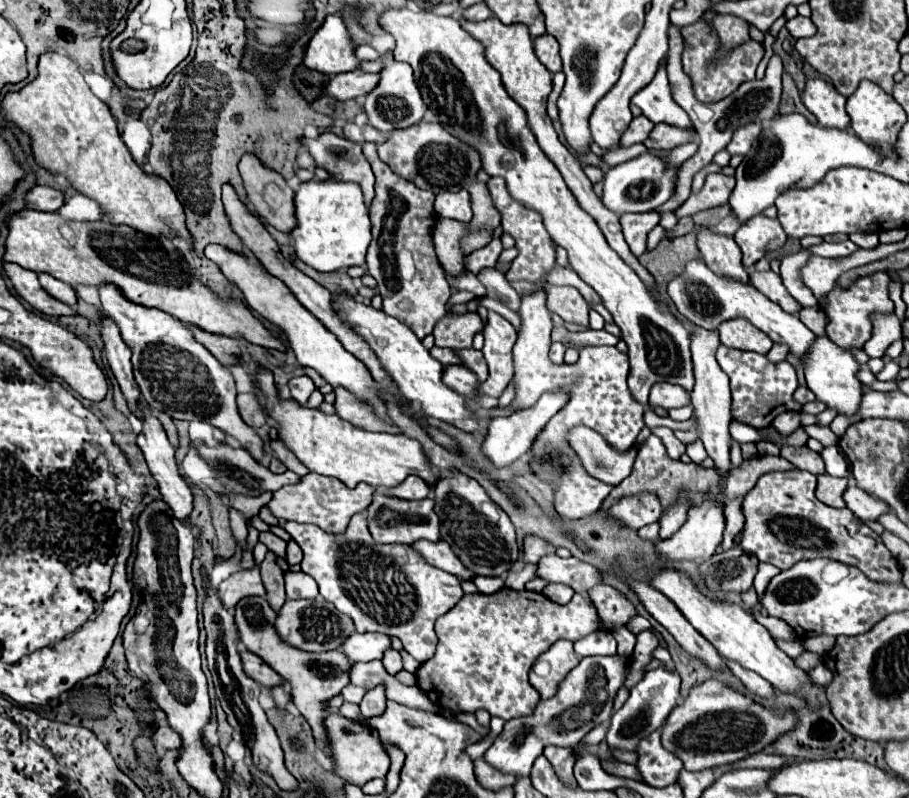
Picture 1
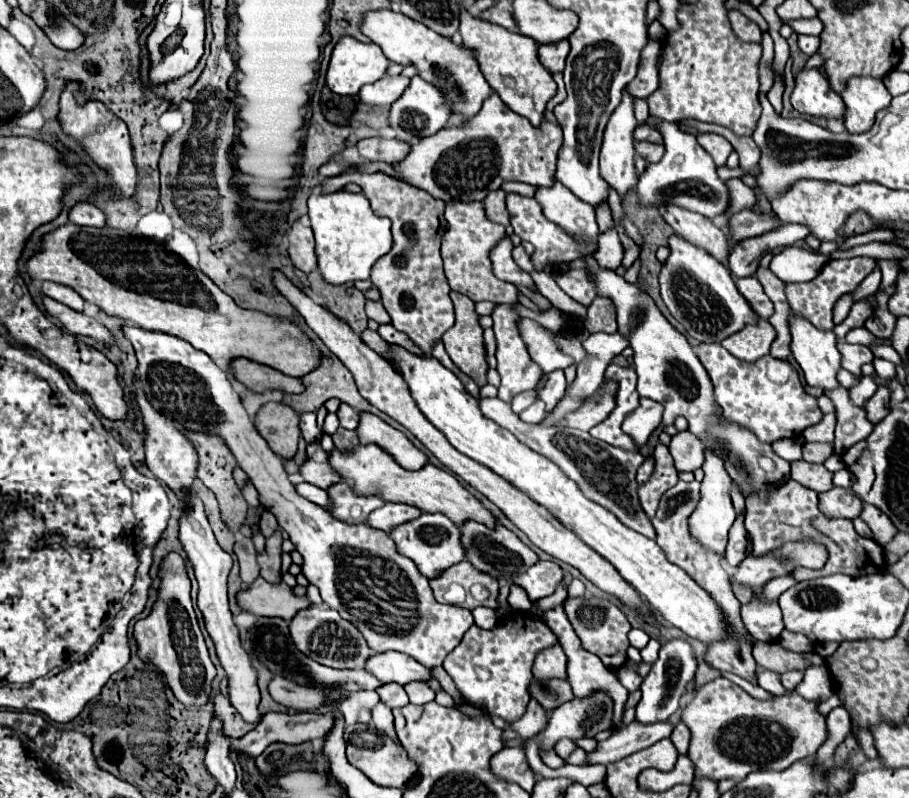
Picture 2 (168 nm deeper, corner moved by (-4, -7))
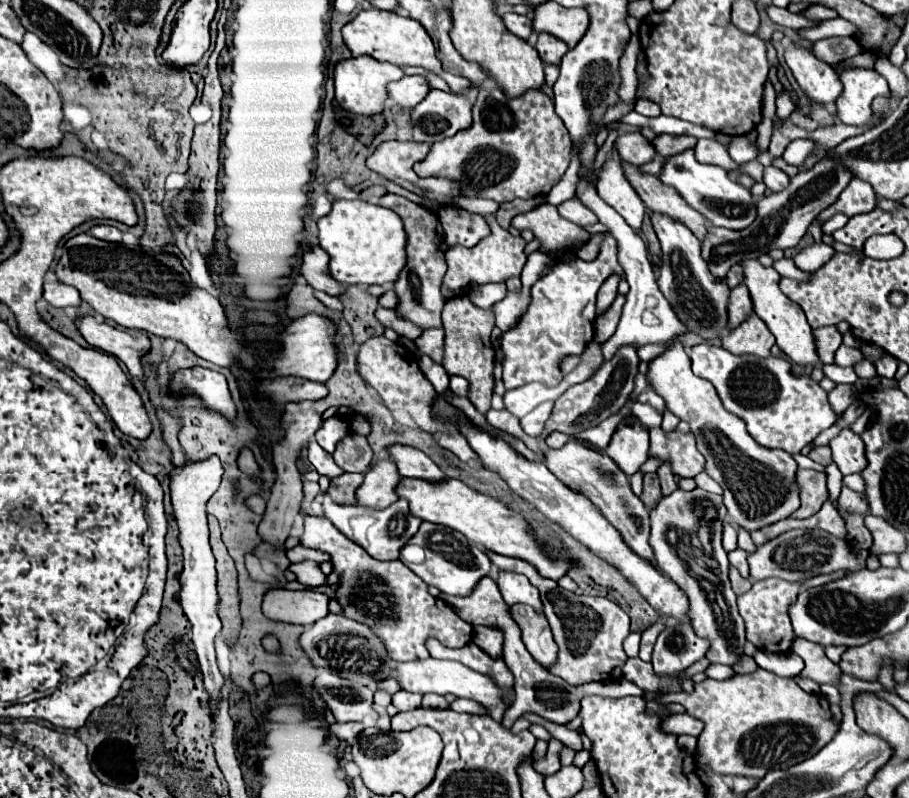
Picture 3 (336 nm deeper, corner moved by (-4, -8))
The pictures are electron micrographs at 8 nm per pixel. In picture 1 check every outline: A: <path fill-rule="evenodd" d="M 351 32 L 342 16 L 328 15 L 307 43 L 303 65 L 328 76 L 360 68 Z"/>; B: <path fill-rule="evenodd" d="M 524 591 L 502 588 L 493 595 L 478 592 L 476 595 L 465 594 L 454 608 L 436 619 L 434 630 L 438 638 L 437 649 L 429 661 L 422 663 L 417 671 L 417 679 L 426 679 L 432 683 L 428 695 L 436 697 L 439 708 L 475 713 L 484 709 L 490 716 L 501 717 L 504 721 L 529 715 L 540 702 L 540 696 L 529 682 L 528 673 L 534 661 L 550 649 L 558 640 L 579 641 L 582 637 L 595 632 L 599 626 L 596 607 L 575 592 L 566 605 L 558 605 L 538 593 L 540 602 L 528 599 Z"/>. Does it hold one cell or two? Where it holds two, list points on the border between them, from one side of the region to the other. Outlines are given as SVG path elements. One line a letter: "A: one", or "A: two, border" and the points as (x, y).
A: one
B: one

